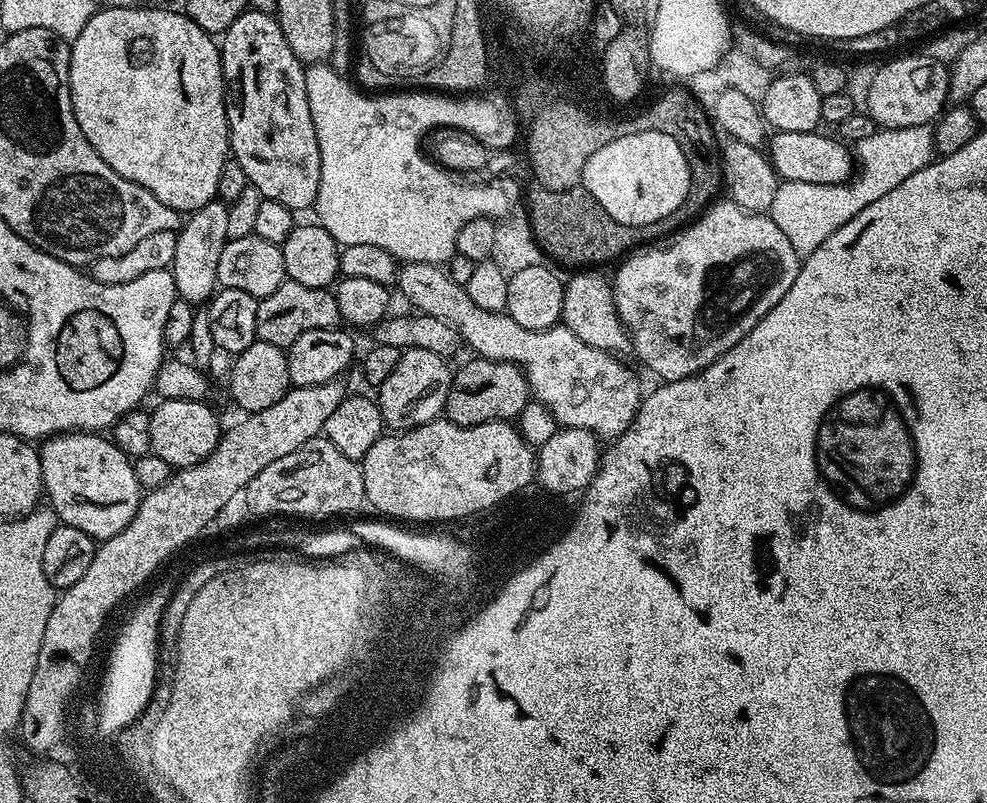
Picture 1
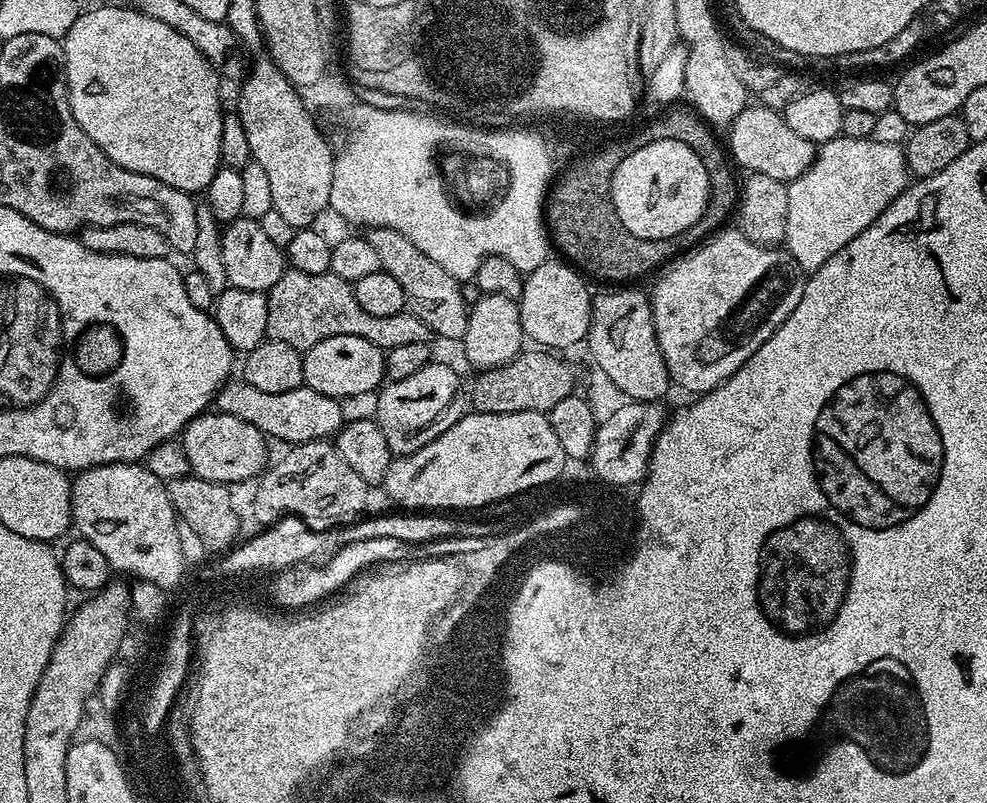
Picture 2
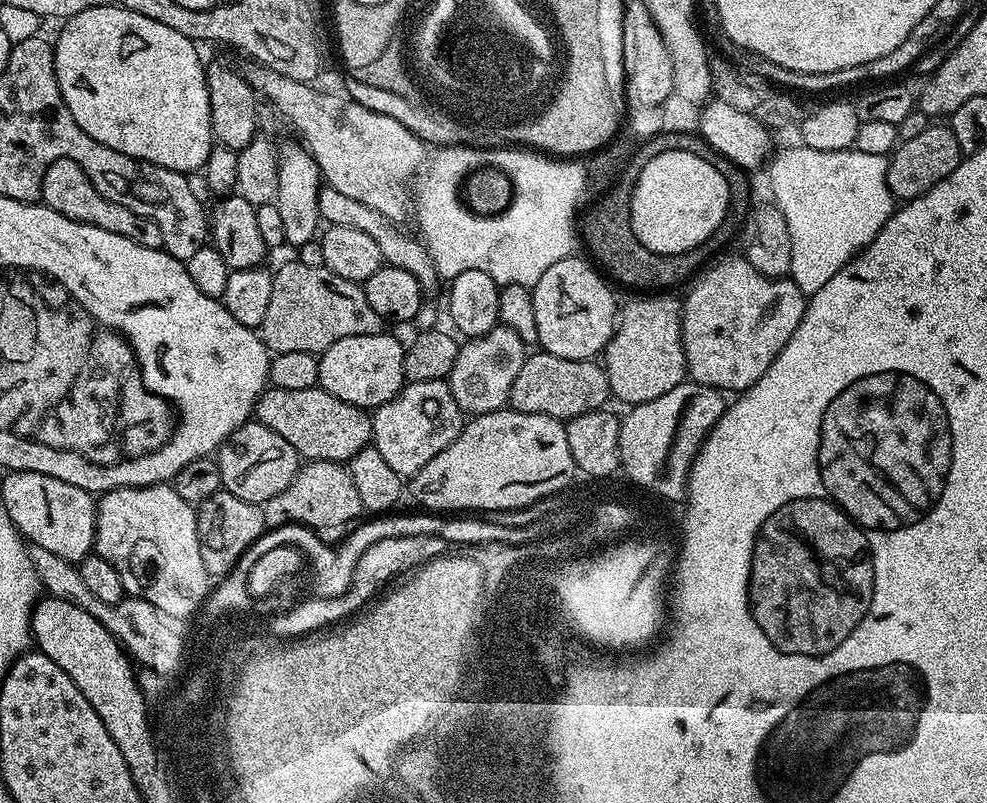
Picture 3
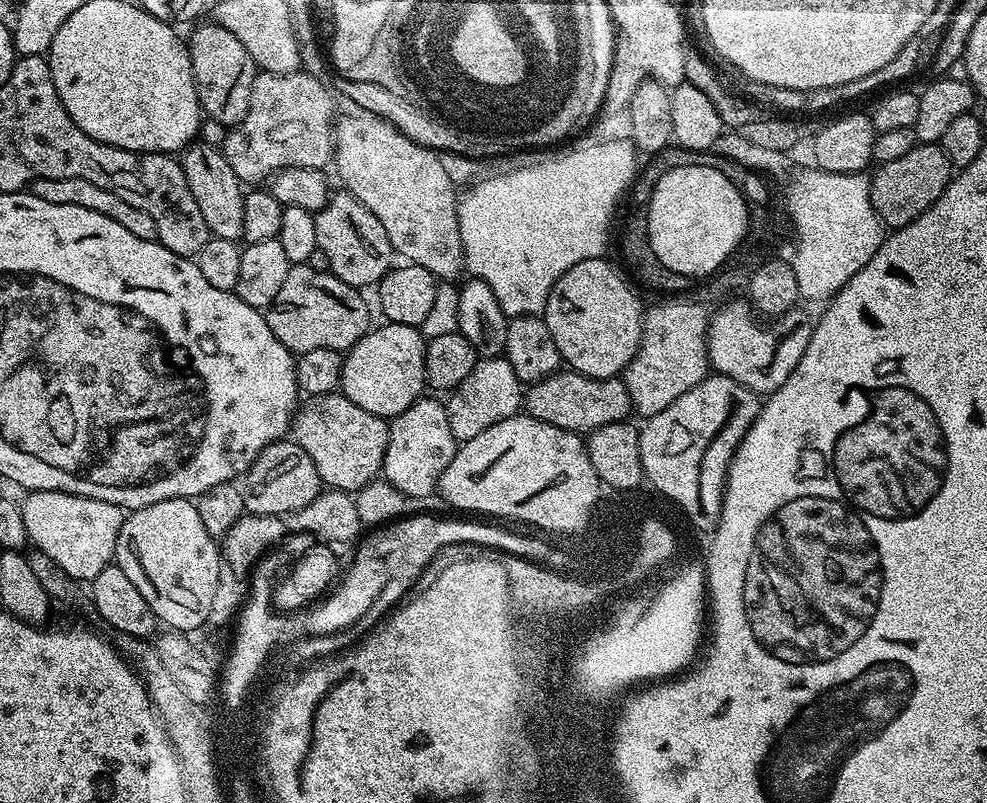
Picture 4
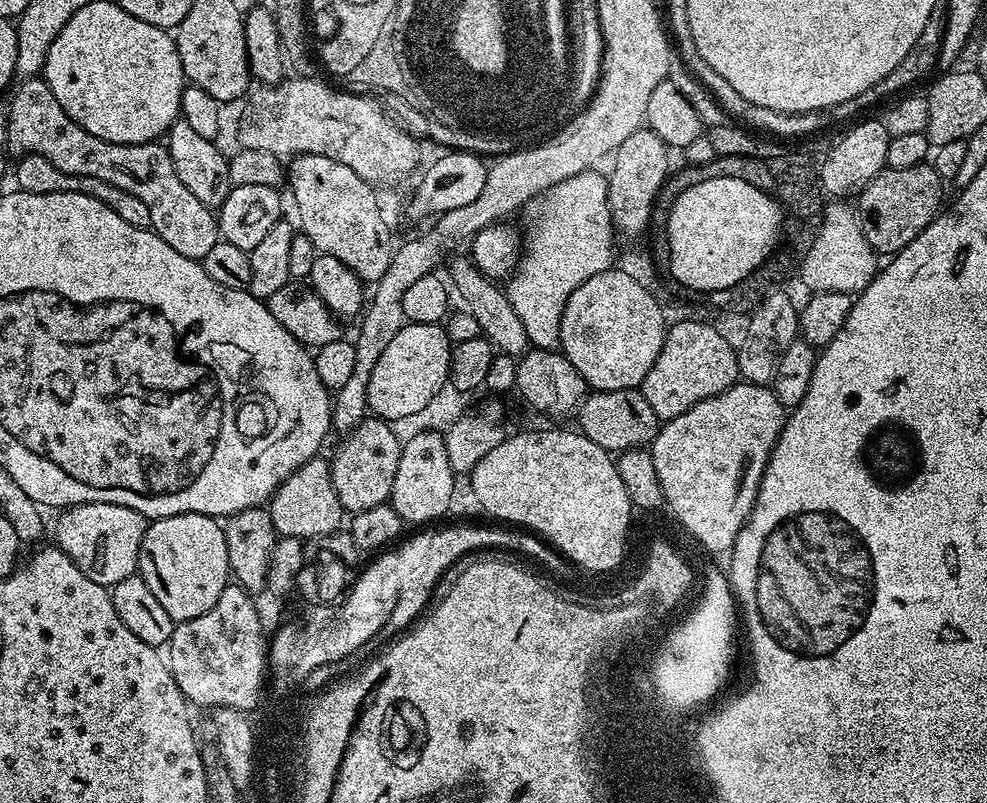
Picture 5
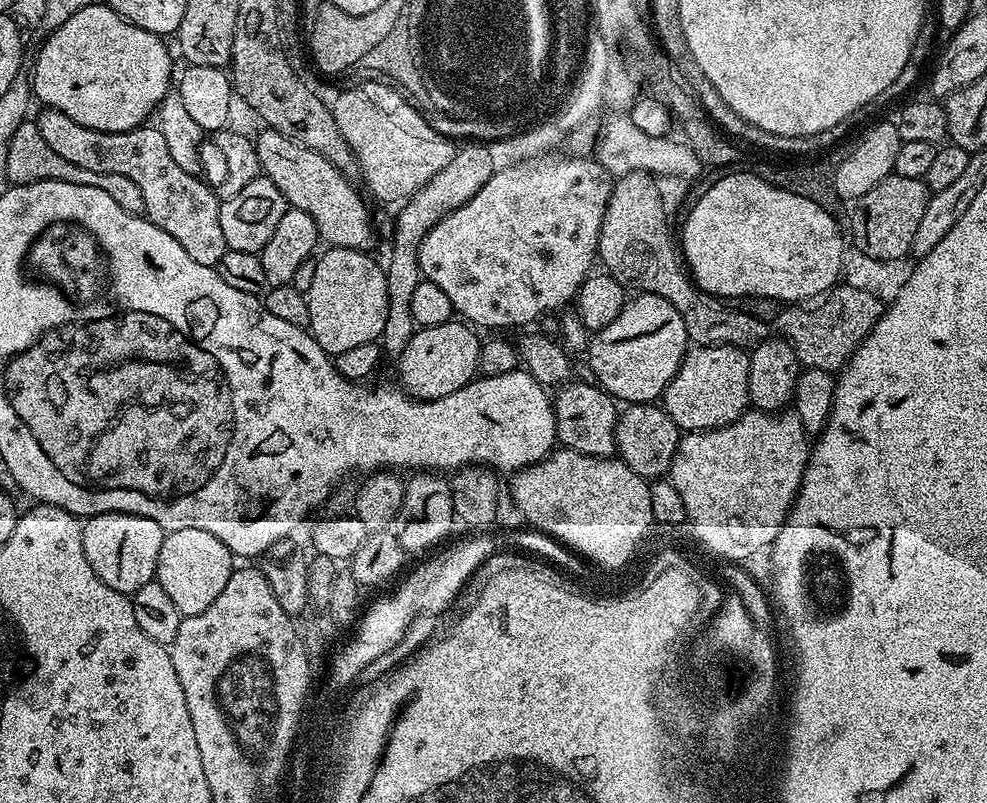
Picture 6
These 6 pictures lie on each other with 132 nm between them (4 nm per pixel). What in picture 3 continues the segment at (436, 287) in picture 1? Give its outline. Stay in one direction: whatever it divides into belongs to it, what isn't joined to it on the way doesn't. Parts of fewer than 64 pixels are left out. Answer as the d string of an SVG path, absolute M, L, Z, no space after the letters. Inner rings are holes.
M327 186L321 187L318 194L318 210L320 219L325 225L354 226L354 230L362 230L362 234L370 234L370 238L374 238L374 242L378 246L381 261L390 268L410 270L410 274L414 274L414 278L418 278L421 288L431 290L438 283L436 267L423 239L417 238L415 235L413 235L414 237L407 236L403 232L405 230L403 227L393 224L382 214L378 214L378 210L373 210L371 206L362 206L362 202L357 202L355 198L346 198L346 194Z

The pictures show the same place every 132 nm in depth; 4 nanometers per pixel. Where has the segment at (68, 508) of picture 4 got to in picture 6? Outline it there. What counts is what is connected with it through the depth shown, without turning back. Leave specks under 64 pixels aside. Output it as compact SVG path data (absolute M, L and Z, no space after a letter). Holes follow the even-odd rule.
M103 512L83 521L82 550L86 550L90 568L98 574L98 578L102 578L102 582L106 582L106 586L131 594L156 579L158 553L162 550L165 535L158 522L145 516L129 512Z

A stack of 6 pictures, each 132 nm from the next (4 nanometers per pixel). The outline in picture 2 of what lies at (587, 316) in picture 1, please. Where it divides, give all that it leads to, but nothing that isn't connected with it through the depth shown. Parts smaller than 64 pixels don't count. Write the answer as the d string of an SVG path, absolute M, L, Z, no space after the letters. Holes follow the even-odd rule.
M616 286L613 292L597 295L592 301L592 317L586 337L588 352L594 363L600 367L600 372L620 392L625 392L627 399L632 402L660 402L665 398L670 381L668 367L664 361L662 350L656 337L656 323L652 317L652 301L649 293L639 292L636 286Z

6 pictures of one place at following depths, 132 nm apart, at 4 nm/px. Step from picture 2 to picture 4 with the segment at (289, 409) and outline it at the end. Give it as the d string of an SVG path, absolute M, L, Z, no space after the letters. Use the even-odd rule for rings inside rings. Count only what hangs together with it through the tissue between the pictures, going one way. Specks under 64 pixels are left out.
M334 391L325 396L307 397L297 407L290 436L306 450L306 454L310 454L321 481L328 488L355 494L381 475L388 445L388 426L385 417L370 414L370 410L362 410L362 406L354 406L350 398Z

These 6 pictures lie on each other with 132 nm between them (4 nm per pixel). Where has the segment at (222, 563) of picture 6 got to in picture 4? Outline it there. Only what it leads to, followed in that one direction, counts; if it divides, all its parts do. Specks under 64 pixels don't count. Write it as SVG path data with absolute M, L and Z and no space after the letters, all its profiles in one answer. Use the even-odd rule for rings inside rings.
M170 498L145 508L133 508L125 515L122 530L118 530L114 562L125 572L126 578L138 586L142 598L150 602L150 610L154 610L161 625L169 624L169 629L188 634L192 632L191 628L203 629L206 625L207 614L213 605L214 590L218 587L220 557L221 549L206 526L202 526L195 503L191 499Z

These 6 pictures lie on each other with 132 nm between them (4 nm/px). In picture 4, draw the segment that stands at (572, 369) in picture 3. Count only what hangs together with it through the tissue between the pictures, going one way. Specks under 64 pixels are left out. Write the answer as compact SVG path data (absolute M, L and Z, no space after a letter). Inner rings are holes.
M571 370L555 372L531 385L526 392L526 412L542 422L550 422L550 426L577 434L590 433L598 426L628 420L633 415L630 394L623 379L599 380Z

